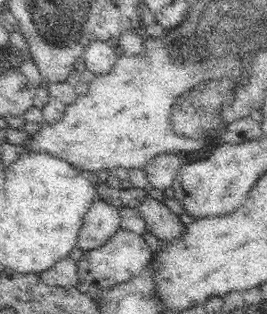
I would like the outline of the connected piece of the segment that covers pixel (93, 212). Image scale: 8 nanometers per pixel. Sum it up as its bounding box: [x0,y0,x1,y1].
[75,199,121,251]

